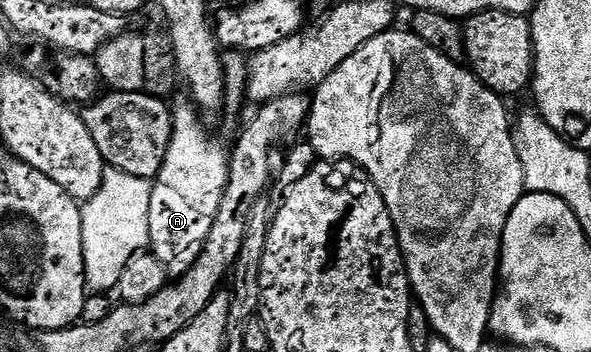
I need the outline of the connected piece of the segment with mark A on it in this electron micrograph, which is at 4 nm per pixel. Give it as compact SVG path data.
M192 101L172 103L173 135L161 171L153 182L149 213L149 246L166 271L183 275L199 256L219 212L229 180L230 151L209 135Z

